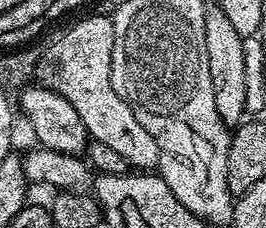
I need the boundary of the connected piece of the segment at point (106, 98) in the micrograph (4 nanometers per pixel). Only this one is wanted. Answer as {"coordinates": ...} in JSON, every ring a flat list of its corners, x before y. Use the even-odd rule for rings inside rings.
{"coordinates":[[95,16,74,22,45,53,39,54,39,84,74,103,92,141,101,141,106,143,106,147,114,147,137,170,155,170,160,163,160,152,158,143,154,143,154,135,150,135,150,131,146,131,146,127,134,119,134,111,110,83,114,51,111,16]]}

